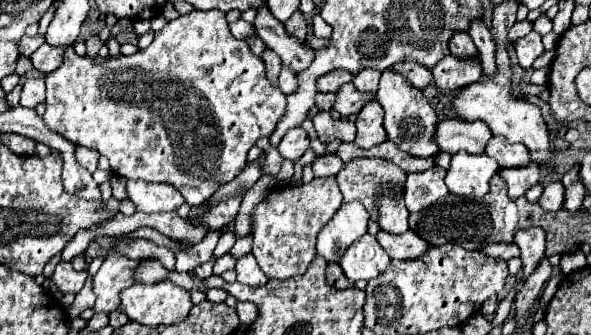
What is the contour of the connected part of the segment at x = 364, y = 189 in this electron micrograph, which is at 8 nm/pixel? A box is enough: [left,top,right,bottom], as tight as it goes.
[336,158,406,220]

